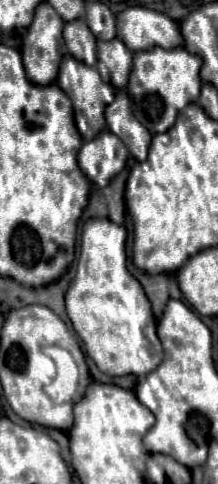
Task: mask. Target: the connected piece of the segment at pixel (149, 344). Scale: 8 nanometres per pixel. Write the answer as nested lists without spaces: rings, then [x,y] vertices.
[[[88,219],[82,229],[78,273],[66,293],[66,311],[86,353],[106,375],[144,377],[162,361],[150,301],[126,269],[126,231],[110,219]]]

